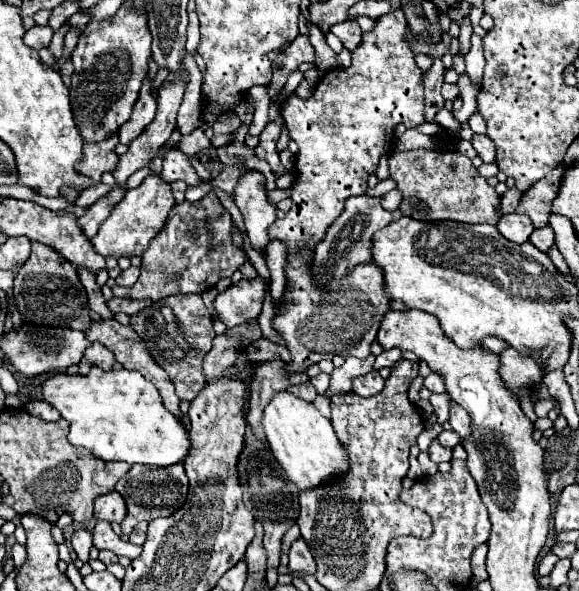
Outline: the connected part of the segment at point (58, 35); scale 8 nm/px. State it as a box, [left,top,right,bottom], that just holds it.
[49,19,71,61]

